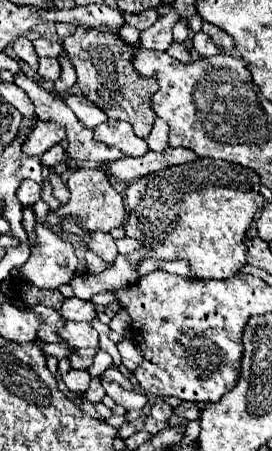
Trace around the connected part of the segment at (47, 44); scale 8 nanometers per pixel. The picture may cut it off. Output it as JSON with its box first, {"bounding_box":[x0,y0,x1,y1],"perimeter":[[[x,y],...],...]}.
{"bounding_box":[32,38,62,58],"perimeter":[[[38,38],[32,44],[34,44],[34,48],[36,48],[36,52],[38,52],[40,58],[56,58],[60,54],[60,50],[62,50],[62,44],[58,40]]]}

